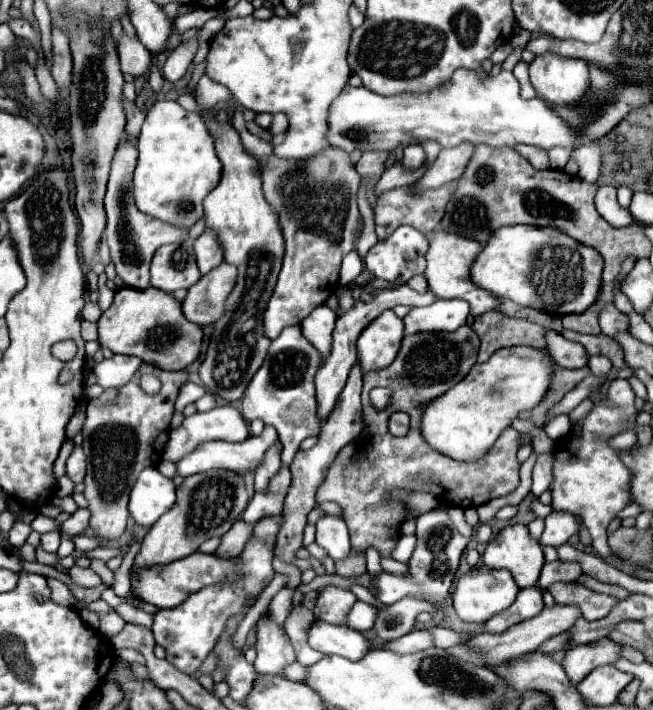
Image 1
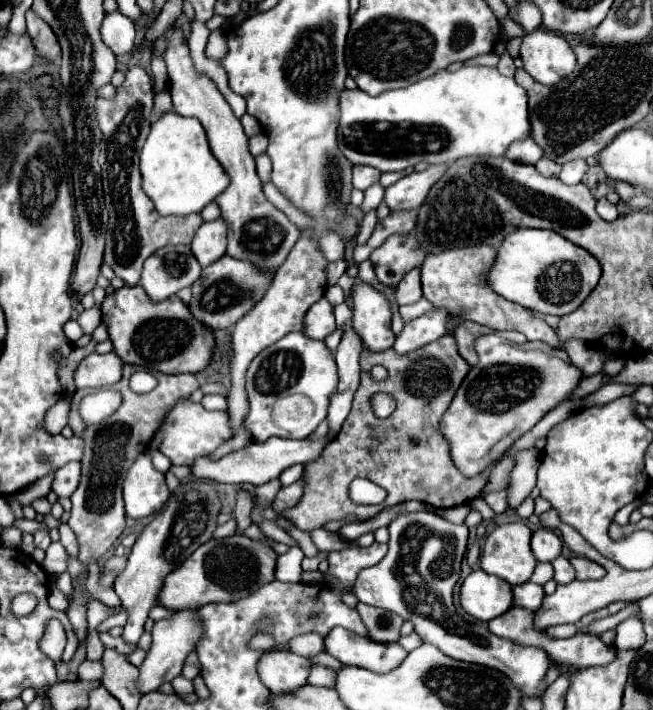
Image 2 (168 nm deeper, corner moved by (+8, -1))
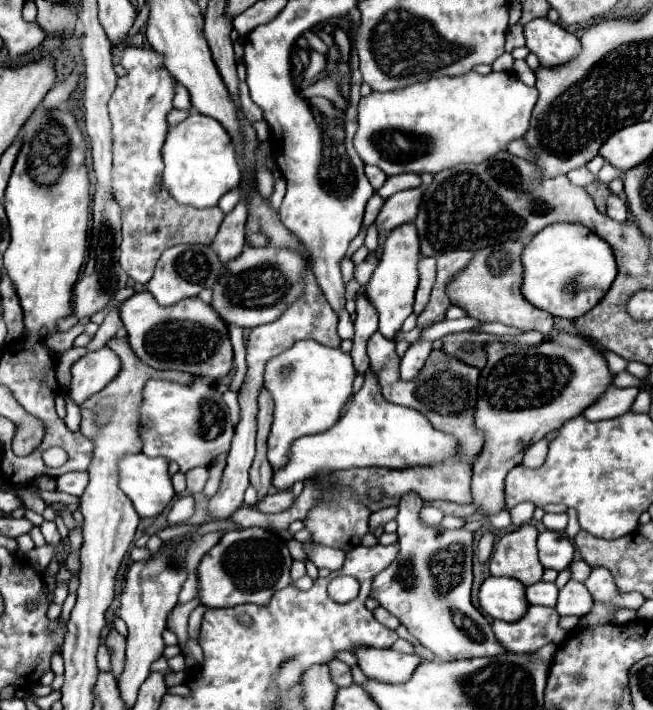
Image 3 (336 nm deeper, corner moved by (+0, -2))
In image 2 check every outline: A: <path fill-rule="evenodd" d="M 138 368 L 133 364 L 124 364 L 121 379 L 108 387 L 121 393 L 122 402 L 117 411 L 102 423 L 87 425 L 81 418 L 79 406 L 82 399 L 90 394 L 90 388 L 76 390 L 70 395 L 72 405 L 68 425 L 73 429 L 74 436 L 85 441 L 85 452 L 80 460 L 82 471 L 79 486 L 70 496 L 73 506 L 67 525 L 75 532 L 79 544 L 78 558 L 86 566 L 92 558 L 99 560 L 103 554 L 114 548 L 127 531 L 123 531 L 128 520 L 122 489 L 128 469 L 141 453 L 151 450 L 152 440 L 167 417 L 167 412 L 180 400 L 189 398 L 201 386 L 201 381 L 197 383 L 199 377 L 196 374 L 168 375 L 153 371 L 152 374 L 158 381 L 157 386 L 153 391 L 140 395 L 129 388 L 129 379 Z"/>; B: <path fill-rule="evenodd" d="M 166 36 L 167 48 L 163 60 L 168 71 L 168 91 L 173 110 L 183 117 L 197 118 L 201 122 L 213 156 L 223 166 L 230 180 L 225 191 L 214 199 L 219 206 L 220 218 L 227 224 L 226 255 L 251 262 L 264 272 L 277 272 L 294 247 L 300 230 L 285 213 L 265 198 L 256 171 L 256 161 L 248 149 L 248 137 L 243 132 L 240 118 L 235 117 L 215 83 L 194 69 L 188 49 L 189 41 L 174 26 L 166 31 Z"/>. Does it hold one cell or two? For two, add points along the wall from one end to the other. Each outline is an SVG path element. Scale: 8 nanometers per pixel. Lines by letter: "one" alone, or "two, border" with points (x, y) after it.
A: one
B: one

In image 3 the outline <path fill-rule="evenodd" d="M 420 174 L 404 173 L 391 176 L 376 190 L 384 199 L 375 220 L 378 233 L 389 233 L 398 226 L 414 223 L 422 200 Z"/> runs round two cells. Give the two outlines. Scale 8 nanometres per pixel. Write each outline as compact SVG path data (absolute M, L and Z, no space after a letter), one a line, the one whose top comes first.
M404 173L391 176L387 178L387 181L383 183L383 186L376 190L376 193L383 199L387 199L396 192L400 192L407 189L423 187L421 183L420 174Z
M423 187L403 190L384 199L374 223L378 233L389 233L402 224L414 223L421 205L422 189Z

